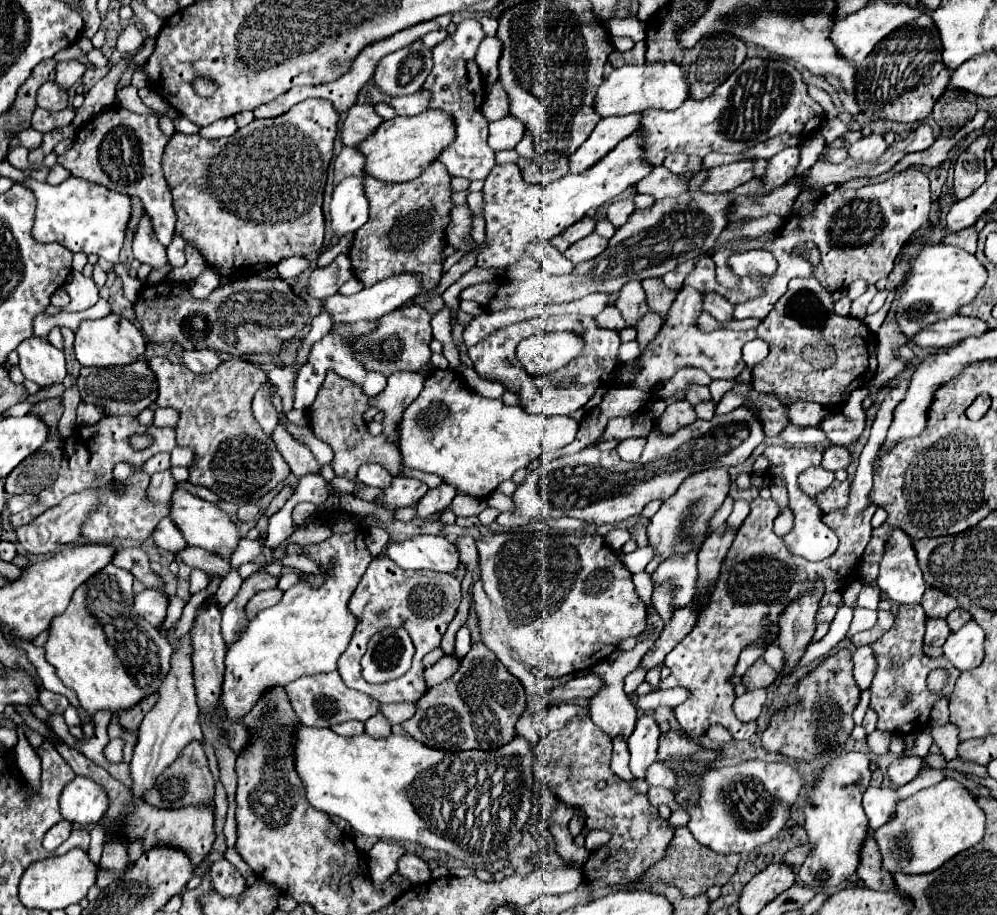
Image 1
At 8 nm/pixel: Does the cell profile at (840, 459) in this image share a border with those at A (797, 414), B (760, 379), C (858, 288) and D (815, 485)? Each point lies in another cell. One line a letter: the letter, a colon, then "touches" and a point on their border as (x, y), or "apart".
A: apart
B: apart
C: apart
D: touches (827, 469)

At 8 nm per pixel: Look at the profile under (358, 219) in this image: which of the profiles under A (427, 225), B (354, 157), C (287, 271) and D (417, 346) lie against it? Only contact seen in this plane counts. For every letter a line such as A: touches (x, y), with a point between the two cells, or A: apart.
A: touches (368, 205)
B: touches (347, 175)
C: apart
D: apart

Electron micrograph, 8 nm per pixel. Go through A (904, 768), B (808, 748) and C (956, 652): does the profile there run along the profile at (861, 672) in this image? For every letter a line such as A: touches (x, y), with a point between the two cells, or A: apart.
A: apart
B: touches (852, 671)
C: apart

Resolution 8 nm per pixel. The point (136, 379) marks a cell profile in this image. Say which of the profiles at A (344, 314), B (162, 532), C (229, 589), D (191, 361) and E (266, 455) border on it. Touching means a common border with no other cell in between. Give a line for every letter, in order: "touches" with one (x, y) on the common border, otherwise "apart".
A: apart
B: apart
C: apart
D: apart
E: touches (155, 379)

